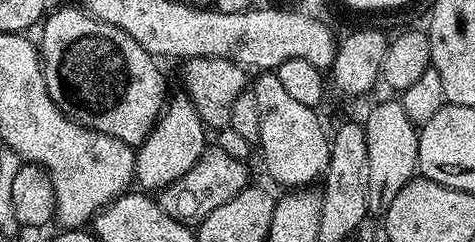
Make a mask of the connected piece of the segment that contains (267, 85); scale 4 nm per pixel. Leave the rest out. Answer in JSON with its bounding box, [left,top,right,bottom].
[252,71,330,191]

